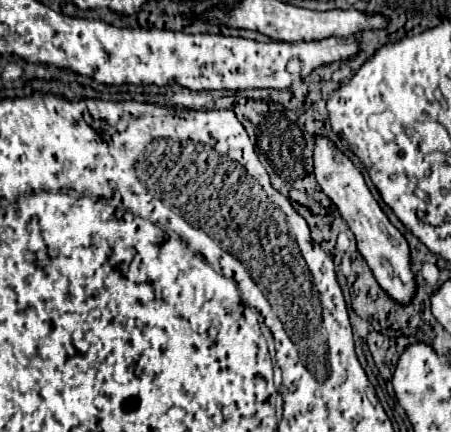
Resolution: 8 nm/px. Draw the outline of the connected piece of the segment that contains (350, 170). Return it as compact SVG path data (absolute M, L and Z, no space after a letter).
M323 135L315 137L313 149L313 165L315 177L321 185L323 193L337 205L341 217L347 221L349 229L357 239L357 249L365 257L367 265L371 267L379 285L387 291L387 295L399 303L409 303L415 295L415 275L409 263L409 245L405 237L391 225L387 215L381 211L379 203L371 195L361 171L353 165L353 161L341 153L335 143Z

